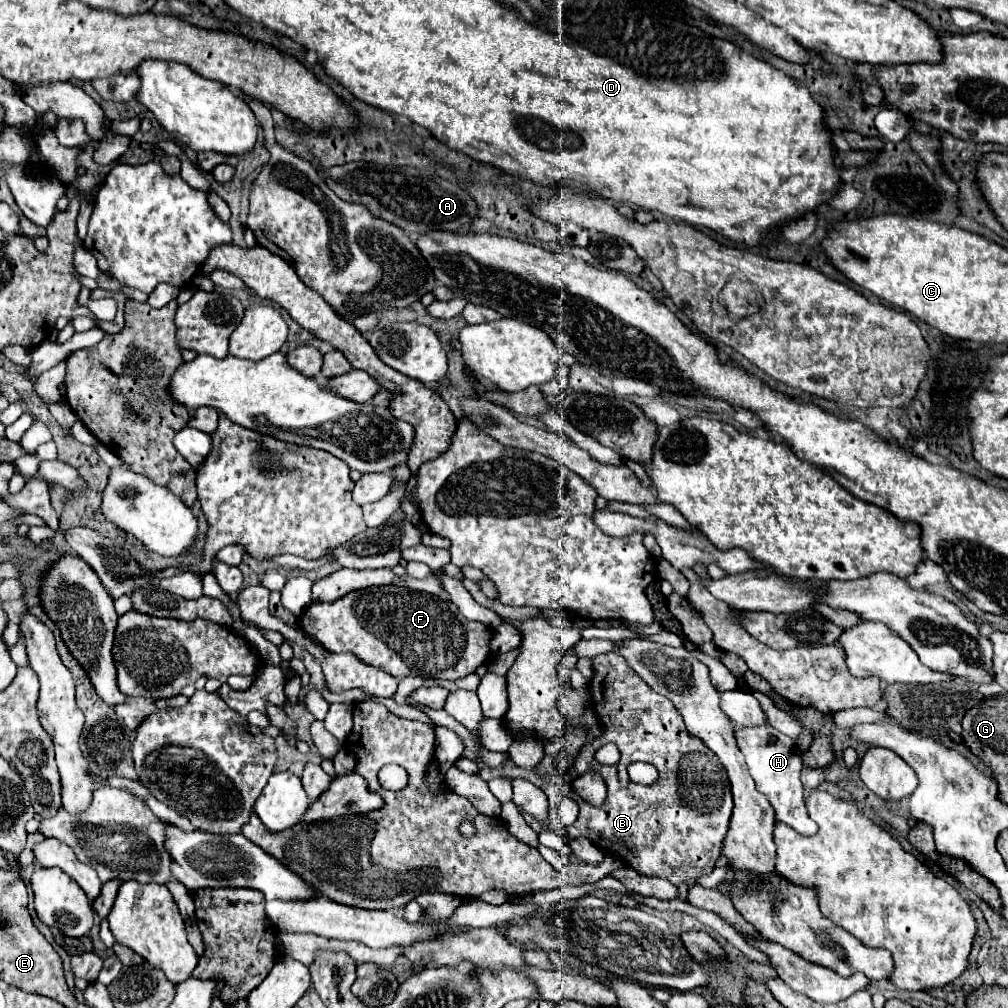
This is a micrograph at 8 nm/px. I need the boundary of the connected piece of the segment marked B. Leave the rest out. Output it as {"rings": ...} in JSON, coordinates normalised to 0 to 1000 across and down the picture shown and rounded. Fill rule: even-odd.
{"rings":[[[603,647],[603,649],[593,649],[587,653],[587,663],[589,663],[589,671],[583,677],[585,688],[587,688],[587,700],[591,704],[591,710],[599,722],[597,734],[599,736],[609,736],[615,742],[615,756],[609,760],[597,760],[595,756],[591,756],[589,746],[593,744],[593,734],[585,736],[583,740],[579,740],[573,750],[569,752],[567,762],[562,768],[573,770],[579,768],[583,764],[595,766],[599,770],[599,776],[603,780],[603,788],[601,794],[595,802],[583,798],[581,794],[573,792],[567,786],[567,774],[562,772],[560,778],[560,788],[567,794],[571,794],[571,798],[575,800],[575,808],[573,813],[567,819],[552,819],[550,825],[556,827],[558,831],[583,831],[591,841],[595,841],[595,845],[599,849],[607,849],[613,851],[619,859],[629,861],[631,865],[643,869],[643,871],[657,871],[667,875],[669,879],[673,877],[687,877],[690,871],[700,869],[708,863],[710,853],[712,853],[712,845],[714,845],[714,835],[718,833],[718,827],[722,823],[722,813],[726,808],[726,788],[724,788],[724,776],[720,772],[720,764],[716,760],[716,756],[712,754],[712,750],[700,742],[700,738],[687,730],[681,724],[681,718],[677,714],[677,708],[669,702],[669,698],[651,688],[629,665],[627,661],[621,657],[621,653],[613,647]],[[627,754],[639,754],[651,760],[653,764],[653,774],[647,780],[635,780],[629,778],[623,772],[621,760]]]}

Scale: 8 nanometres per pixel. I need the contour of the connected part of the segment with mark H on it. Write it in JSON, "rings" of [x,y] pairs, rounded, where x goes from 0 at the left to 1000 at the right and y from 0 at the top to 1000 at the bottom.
{"rings":[[[766,720],[734,722],[730,726],[730,734],[736,748],[740,750],[740,758],[742,758],[744,770],[750,776],[752,786],[756,786],[762,792],[762,796],[770,804],[770,812],[794,827],[800,827],[800,829],[810,827],[810,817],[804,813],[798,800],[798,782],[794,778],[796,752],[794,752],[794,744],[790,736]]]}

